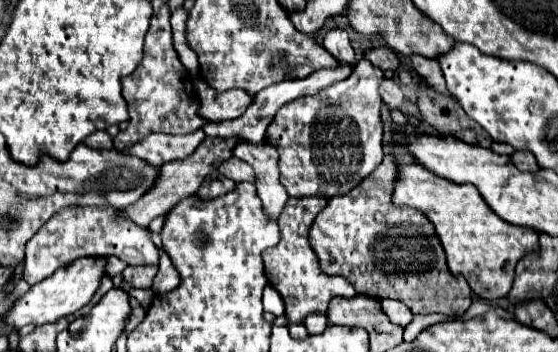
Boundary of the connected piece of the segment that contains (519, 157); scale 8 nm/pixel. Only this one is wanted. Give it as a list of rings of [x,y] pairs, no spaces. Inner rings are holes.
[[[515,151],[515,153],[511,155],[511,161],[513,161],[513,165],[515,165],[517,169],[521,169],[521,171],[537,171],[537,169],[539,169],[533,153],[529,153],[529,151]]]

